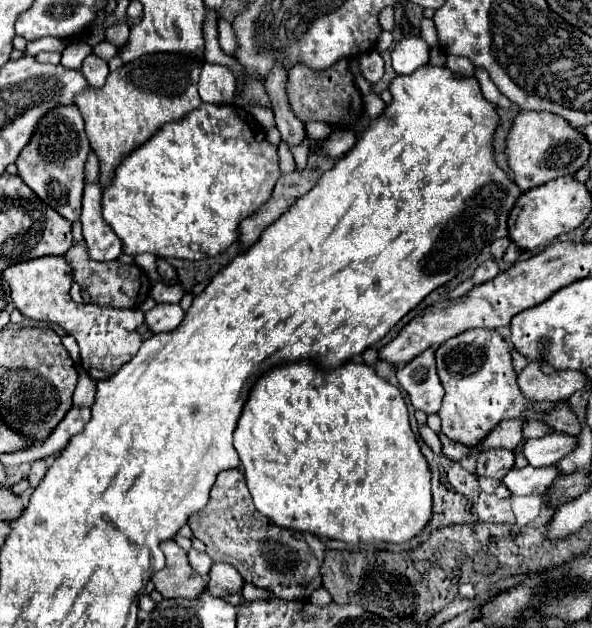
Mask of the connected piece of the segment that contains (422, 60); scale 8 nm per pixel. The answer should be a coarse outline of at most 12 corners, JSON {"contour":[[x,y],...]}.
{"contour":[[404,36],[392,48],[396,74],[410,74],[430,60],[430,46]]}

